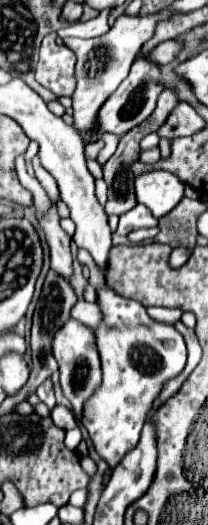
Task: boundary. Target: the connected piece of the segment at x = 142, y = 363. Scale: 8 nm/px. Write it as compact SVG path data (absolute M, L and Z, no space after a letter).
M107 284L97 288L97 304L103 320L93 334L97 336L103 380L93 392L93 398L85 402L81 424L87 428L95 452L109 466L117 466L137 444L145 416L163 384L185 368L187 348L175 326L151 320L143 304L115 294Z

